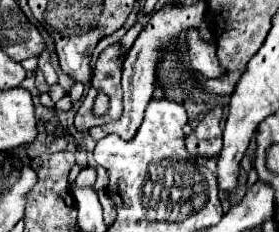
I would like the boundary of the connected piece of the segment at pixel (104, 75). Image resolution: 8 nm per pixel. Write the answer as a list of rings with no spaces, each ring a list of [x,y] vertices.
[[[119,43],[109,45],[97,59],[95,71],[93,71],[93,91],[105,93],[109,97],[109,109],[101,117],[93,117],[91,121],[83,121],[81,129],[89,131],[95,125],[111,123],[121,117],[123,101],[121,101],[121,71],[123,65],[119,63]]]

